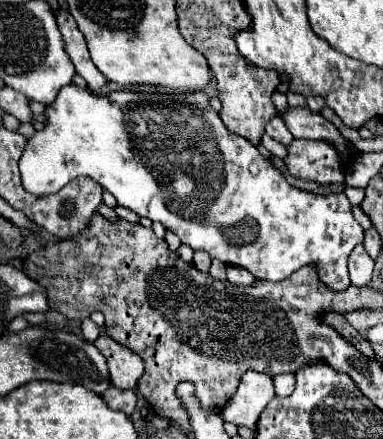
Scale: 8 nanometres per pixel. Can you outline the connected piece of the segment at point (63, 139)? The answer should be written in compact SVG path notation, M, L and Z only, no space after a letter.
M75 85L63 87L45 111L47 127L29 139L19 159L25 191L49 195L77 175L87 175L111 191L119 205L135 211L139 217L161 221L181 243L203 249L223 263L245 267L257 279L283 281L307 263L315 263L323 283L333 291L343 291L351 285L347 259L353 247L363 243L363 229L353 219L351 203L343 193L317 195L289 185L249 139L231 133L223 125L203 91L187 95L155 93L143 97L143 101L137 107L137 91L115 91L103 97Z

